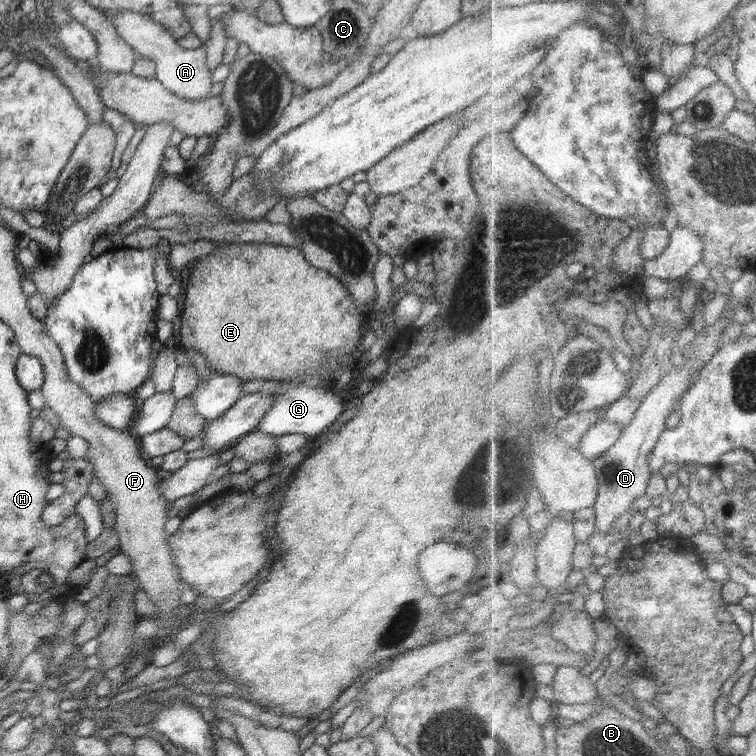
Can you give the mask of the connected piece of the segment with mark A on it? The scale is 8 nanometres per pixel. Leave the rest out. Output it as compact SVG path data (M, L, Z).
M124 10L118 14L106 14L106 17L116 27L120 38L132 47L137 57L152 60L157 64L157 78L164 81L169 92L186 101L196 101L211 95L211 71L207 66L207 54L201 46L195 50L185 50L160 21L140 12Z

